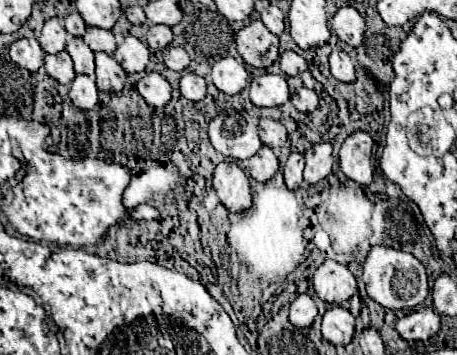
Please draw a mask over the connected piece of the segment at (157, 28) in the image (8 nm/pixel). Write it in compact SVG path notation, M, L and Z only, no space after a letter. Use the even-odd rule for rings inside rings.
M152 25L146 33L146 41L152 49L164 49L172 43L172 29L166 25Z

